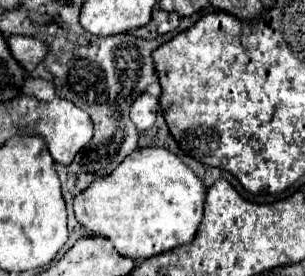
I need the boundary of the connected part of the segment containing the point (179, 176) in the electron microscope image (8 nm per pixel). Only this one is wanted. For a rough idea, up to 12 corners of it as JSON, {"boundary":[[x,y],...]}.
{"boundary":[[136,148],[74,198],[90,236],[148,260],[194,240],[204,182]]}

